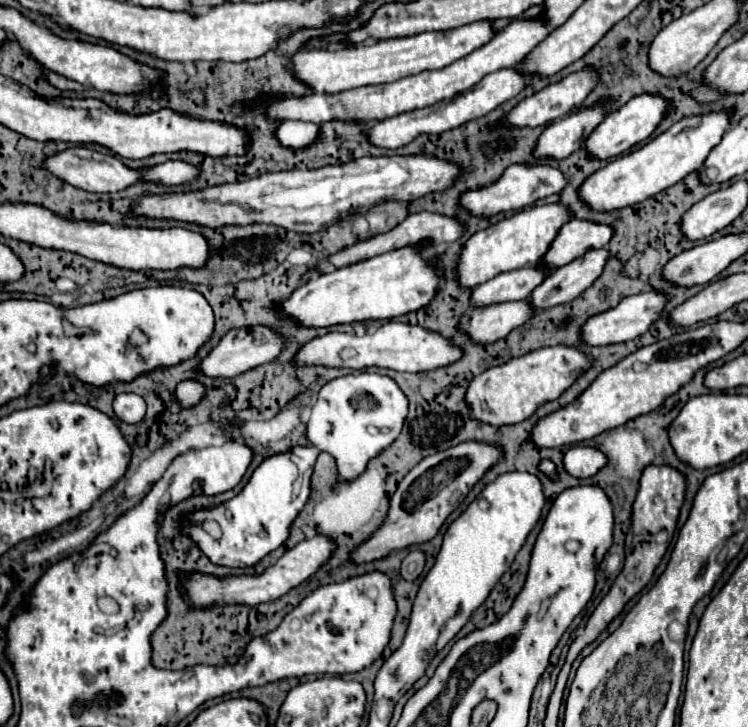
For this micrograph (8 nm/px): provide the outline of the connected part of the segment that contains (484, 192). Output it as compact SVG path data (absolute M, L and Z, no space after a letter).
M517 163L507 167L507 171L503 173L503 177L499 181L495 181L489 187L477 189L477 191L467 191L461 195L461 203L465 209L469 209L473 215L495 215L499 211L519 211L527 205L533 205L537 199L561 193L563 187L567 187L567 177L563 175L563 171L551 167L551 165L525 165L525 163Z

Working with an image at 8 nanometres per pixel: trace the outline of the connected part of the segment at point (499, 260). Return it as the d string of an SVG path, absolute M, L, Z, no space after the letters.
M557 201L557 203L527 207L511 215L509 219L503 219L483 231L477 231L463 245L461 263L459 263L459 283L463 287L477 287L499 273L537 265L543 259L543 255L549 251L551 243L555 241L555 235L559 235L559 227L563 227L563 223L569 223L571 219L573 219L571 209L565 203Z

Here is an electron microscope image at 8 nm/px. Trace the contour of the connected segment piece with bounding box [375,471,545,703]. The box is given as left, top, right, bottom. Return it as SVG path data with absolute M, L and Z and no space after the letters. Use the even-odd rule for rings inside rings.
M515 471L515 473L499 475L493 483L489 483L483 489L483 493L459 515L459 519L455 519L449 525L449 529L445 533L445 539L443 539L443 545L441 545L441 551L435 559L435 565L431 567L431 571L423 579L423 583L419 587L419 593L415 597L405 641L383 663L383 667L377 673L375 699L385 697L385 699L391 699L395 703L413 687L413 683L417 679L421 679L425 675L425 669L429 667L433 655L437 651L441 651L453 639L453 633L459 633L463 629L463 625L467 623L471 613L487 599L487 595L491 593L495 583L509 569L517 551L523 547L527 535L531 533L531 529L539 521L543 507L545 507L545 493L543 493L541 481L531 473Z

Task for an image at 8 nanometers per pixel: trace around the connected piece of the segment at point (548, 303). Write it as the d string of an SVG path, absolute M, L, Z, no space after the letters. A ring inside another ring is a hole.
M595 249L559 267L531 293L531 305L535 309L549 309L573 301L601 277L609 257L609 249Z

